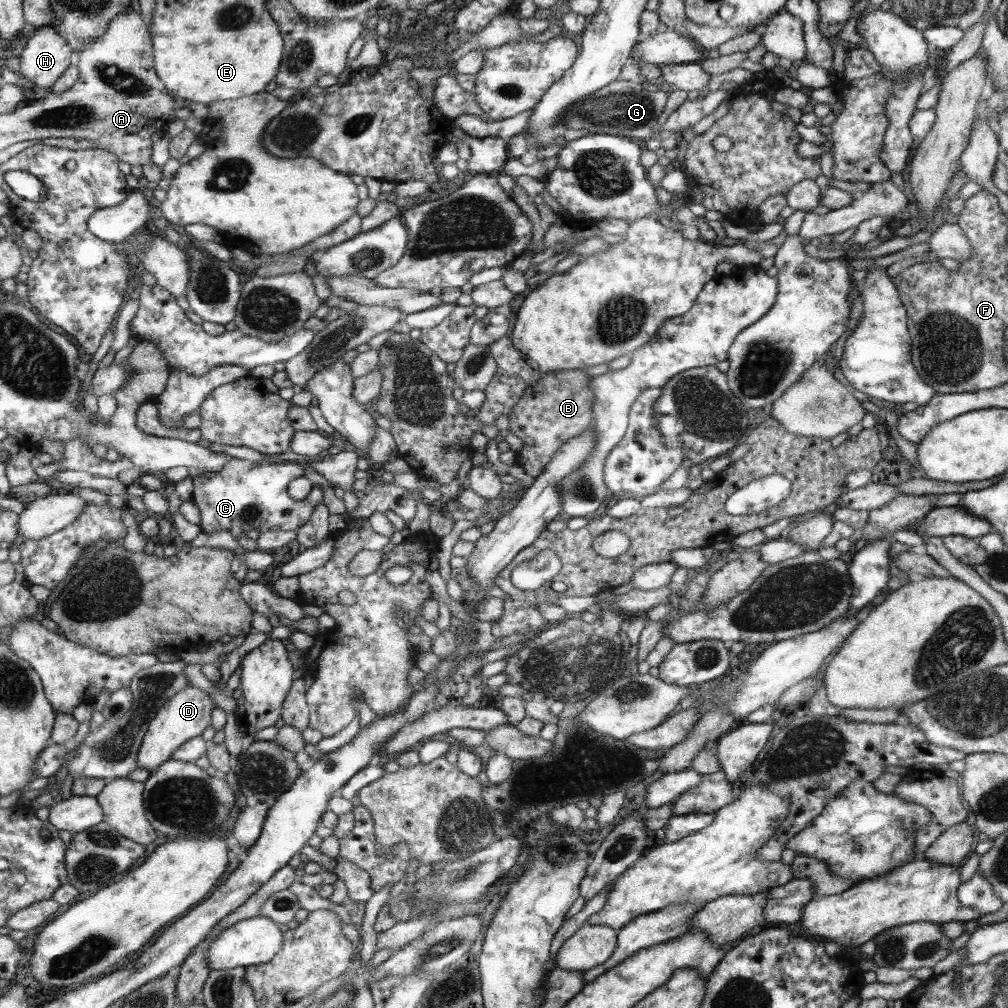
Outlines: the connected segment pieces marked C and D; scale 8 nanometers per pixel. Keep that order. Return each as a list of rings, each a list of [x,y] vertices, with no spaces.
[[[230,458],[224,470],[218,473],[204,472],[194,477],[191,502],[199,509],[201,530],[213,533],[224,529],[230,531],[234,538],[246,536],[249,530],[260,533],[267,530],[298,530],[322,504],[322,490],[320,496],[313,494],[312,490],[304,500],[293,500],[288,495],[288,484],[304,476],[303,469],[298,463],[262,464]]]
[[[191,683],[172,695],[149,723],[148,732],[141,742],[140,752],[137,756],[138,767],[146,768],[150,772],[161,768],[164,762],[172,758],[172,753],[179,746],[191,738],[201,736],[202,732],[212,724],[210,718],[212,718],[212,710],[215,706],[209,693]]]

